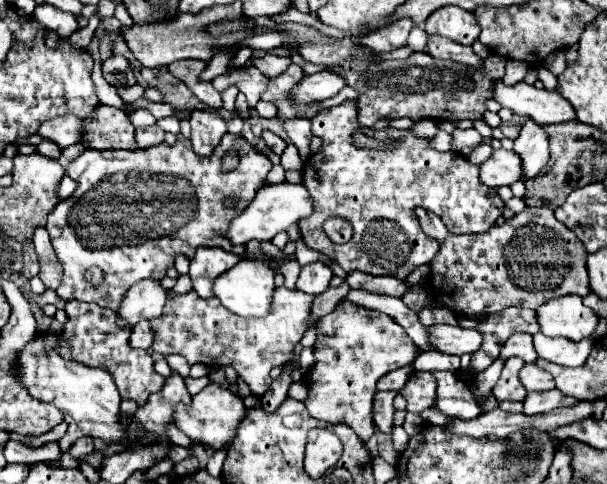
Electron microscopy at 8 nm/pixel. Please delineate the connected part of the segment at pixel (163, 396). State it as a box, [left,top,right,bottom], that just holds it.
[135,372,191,436]

